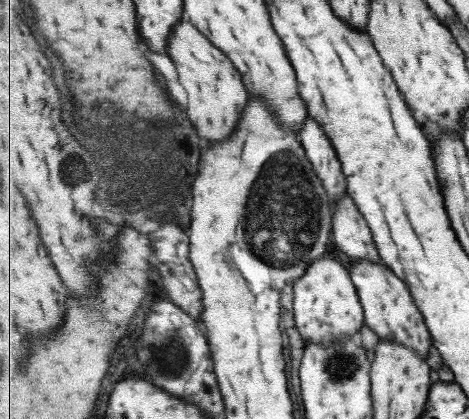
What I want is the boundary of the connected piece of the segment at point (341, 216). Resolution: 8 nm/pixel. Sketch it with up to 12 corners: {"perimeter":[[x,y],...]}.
{"perimeter":[[349,192],[336,205],[336,245],[353,260],[385,265]]}

